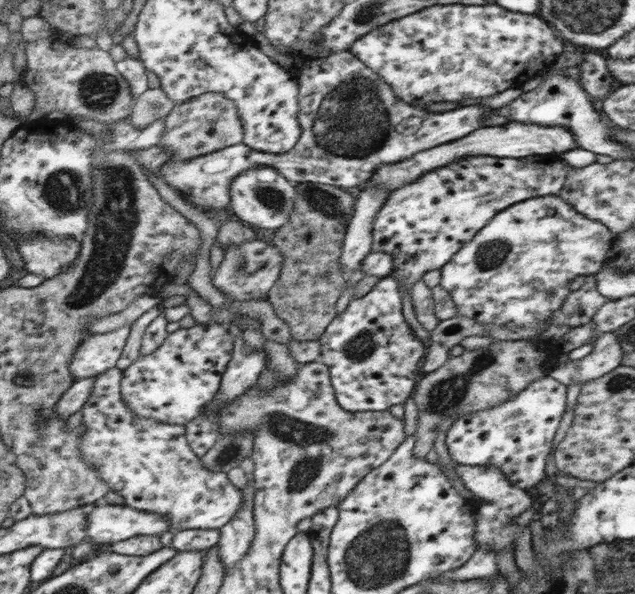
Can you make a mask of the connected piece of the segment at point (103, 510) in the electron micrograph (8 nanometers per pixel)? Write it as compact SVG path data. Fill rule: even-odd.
M124 504L100 505L91 513L90 537L96 543L113 545L134 537L161 536L173 532L172 520Z

